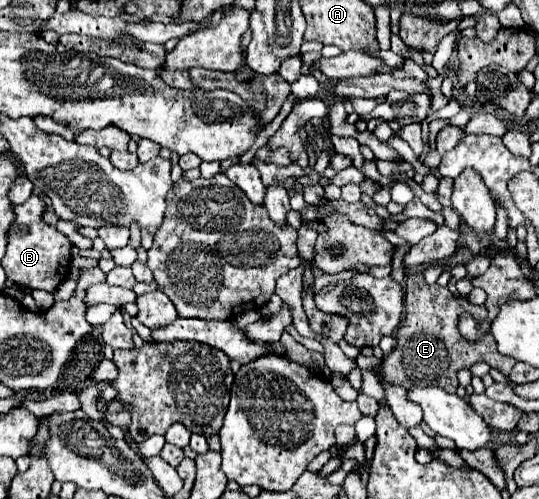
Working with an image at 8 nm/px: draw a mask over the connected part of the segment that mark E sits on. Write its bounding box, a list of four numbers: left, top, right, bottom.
[383,269,517,393]

